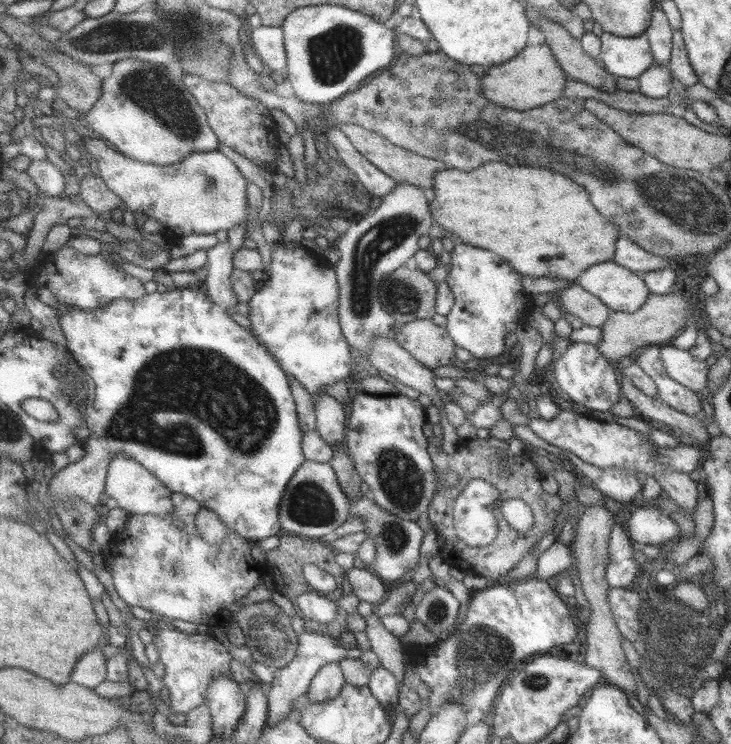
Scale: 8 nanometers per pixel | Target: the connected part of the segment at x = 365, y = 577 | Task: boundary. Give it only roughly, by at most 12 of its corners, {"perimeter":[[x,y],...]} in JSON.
{"perimeter":[[371,570],[344,571],[347,589],[373,606],[389,587]]}

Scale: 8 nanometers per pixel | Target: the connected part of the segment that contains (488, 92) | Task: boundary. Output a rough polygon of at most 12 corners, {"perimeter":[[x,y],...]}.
{"perimeter":[[545,44],[486,68],[481,94],[532,109],[561,97],[566,74]]}

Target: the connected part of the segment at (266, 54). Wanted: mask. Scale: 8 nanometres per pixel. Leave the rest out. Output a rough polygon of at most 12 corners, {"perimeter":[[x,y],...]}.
{"perimeter":[[282,26],[248,30],[267,71],[290,78]]}

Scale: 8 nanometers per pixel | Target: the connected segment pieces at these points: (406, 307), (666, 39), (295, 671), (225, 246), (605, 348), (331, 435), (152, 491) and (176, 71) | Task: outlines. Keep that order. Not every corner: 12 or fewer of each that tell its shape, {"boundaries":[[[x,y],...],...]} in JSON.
{"boundaries":[[[401,265],[379,300],[399,325],[434,314],[436,285]],[[656,7],[644,34],[654,62],[667,67],[672,29]],[[325,633],[300,635],[297,656],[273,670],[267,725],[291,716],[319,670],[358,659]],[[247,225],[209,248],[204,271],[207,293],[233,311],[235,253],[248,237]],[[649,293],[611,311],[595,347],[609,362],[667,342],[697,318],[687,297]],[[327,393],[315,407],[315,428],[336,448],[345,441],[344,405]],[[126,453],[109,465],[106,493],[158,521],[175,512],[174,491]],[[113,63],[84,115],[159,166],[222,142],[181,64]]]}

